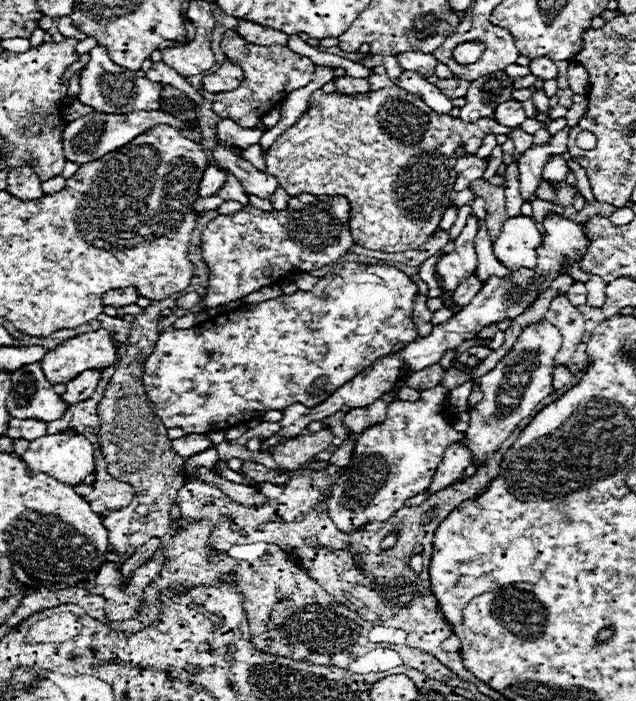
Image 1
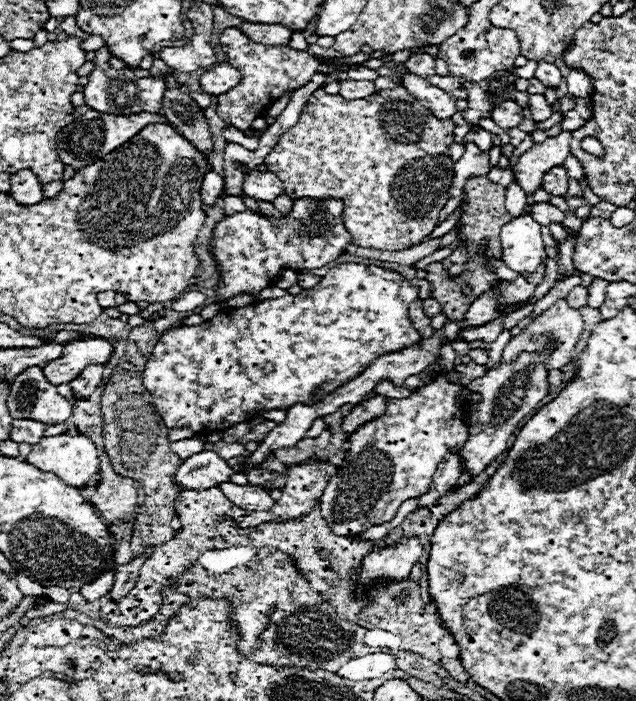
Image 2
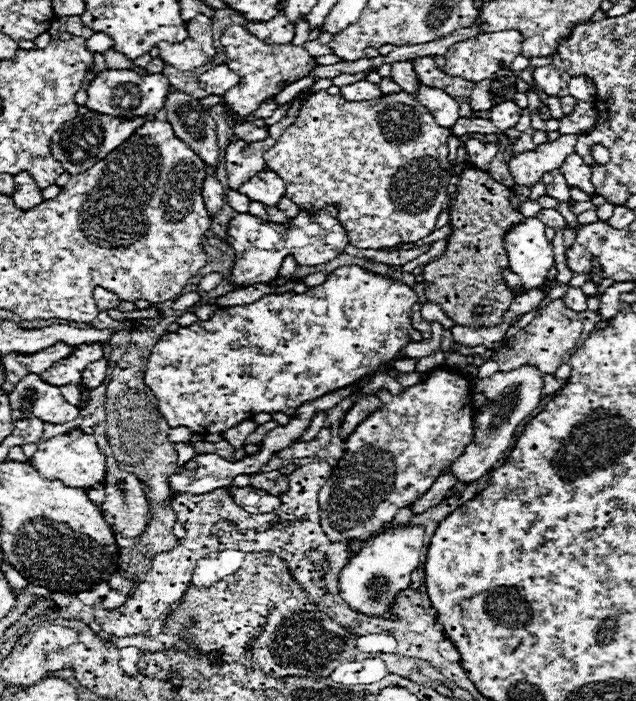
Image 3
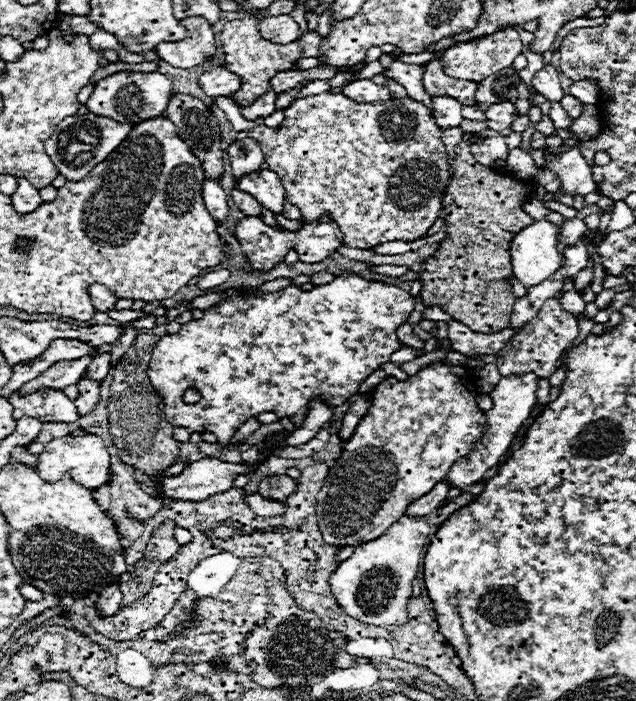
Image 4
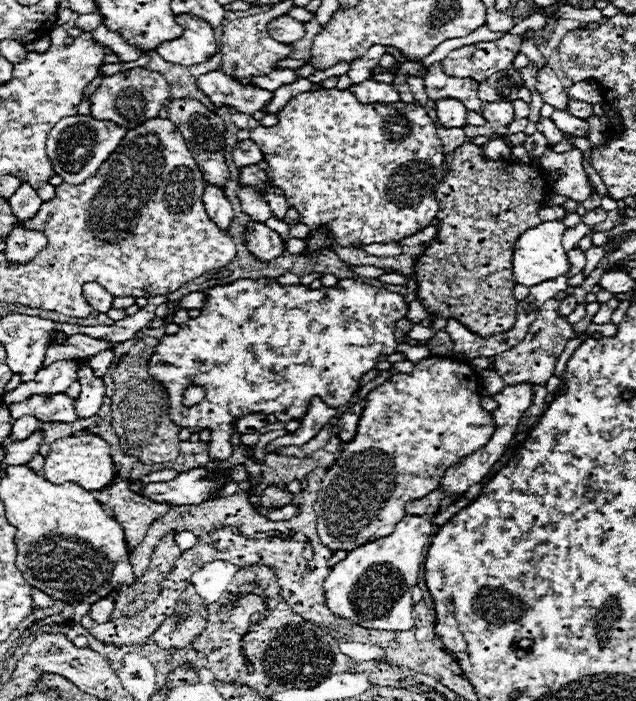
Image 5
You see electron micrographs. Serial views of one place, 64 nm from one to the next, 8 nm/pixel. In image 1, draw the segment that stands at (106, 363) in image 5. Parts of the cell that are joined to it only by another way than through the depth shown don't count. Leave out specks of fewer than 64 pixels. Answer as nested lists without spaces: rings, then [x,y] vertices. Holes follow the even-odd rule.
[[[86,370],[84,374],[80,374],[80,378],[74,378],[72,382],[66,384],[66,392],[60,394],[60,398],[68,406],[84,402],[94,394],[98,382],[100,382],[100,374],[96,374],[96,370]]]

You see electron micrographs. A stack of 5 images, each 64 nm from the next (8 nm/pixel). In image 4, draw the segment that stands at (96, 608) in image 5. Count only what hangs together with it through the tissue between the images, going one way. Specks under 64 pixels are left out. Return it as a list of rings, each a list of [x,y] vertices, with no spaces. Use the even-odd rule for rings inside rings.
[[[114,582],[102,590],[102,594],[96,602],[96,608],[100,610],[100,614],[108,616],[120,608],[120,602],[122,602],[122,590],[120,590],[120,584]]]

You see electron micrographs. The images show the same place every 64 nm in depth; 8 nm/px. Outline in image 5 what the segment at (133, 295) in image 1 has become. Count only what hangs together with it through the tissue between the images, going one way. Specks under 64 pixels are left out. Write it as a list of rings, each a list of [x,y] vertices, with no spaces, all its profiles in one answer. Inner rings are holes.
[[[96,282],[84,284],[84,296],[86,296],[88,304],[90,304],[94,310],[98,310],[98,312],[108,312],[108,310],[112,308],[114,296],[112,296],[104,286],[100,286],[100,284],[96,284]]]

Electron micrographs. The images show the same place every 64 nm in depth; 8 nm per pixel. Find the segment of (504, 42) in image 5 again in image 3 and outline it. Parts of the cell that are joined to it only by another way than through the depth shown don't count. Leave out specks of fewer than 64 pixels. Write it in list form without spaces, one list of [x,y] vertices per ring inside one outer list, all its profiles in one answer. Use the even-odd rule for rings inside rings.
[[[504,30],[504,32],[480,32],[474,38],[456,42],[448,48],[448,52],[444,54],[446,60],[446,68],[444,72],[450,76],[458,76],[470,82],[480,82],[490,78],[494,72],[502,70],[502,68],[510,68],[512,60],[520,54],[520,32],[516,30]]]

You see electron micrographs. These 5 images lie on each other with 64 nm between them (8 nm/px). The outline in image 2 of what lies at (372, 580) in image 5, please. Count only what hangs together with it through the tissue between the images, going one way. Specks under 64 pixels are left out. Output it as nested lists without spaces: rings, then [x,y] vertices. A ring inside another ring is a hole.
[[[408,540],[398,546],[388,546],[384,550],[368,554],[364,558],[364,570],[362,578],[406,578],[410,574],[410,568],[420,560],[422,544],[420,540]]]

